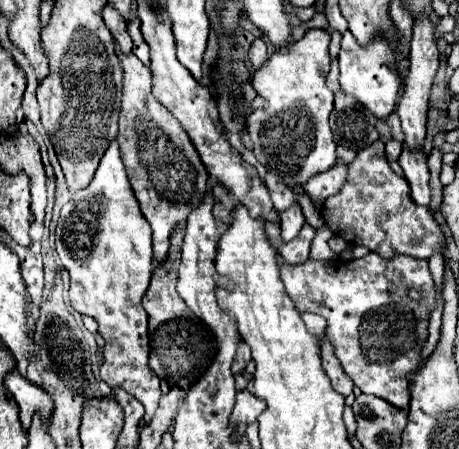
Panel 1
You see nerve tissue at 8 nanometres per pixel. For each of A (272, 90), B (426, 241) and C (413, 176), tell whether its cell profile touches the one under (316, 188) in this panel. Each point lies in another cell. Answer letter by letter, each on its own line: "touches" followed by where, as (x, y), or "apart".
A: touches (320, 173)
B: touches (343, 184)
C: apart

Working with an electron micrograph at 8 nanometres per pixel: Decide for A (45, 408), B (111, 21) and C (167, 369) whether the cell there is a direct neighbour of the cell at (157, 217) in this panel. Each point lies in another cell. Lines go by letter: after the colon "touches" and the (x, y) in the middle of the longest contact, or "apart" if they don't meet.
A: apart
B: touches (122, 50)
C: touches (168, 248)

